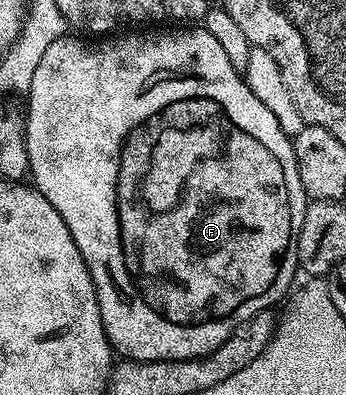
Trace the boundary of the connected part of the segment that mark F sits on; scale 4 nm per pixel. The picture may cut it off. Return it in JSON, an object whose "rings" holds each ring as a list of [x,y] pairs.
{"rings":[[[155,28],[152,30],[155,30],[152,34],[120,33],[118,36],[103,36],[98,40],[88,40],[83,36],[75,36],[79,38],[64,36],[53,40],[53,44],[49,44],[49,48],[45,48],[45,56],[41,56],[41,64],[37,64],[37,72],[33,72],[31,92],[25,98],[25,102],[27,102],[27,110],[25,109],[27,168],[30,181],[35,189],[45,195],[49,204],[53,204],[53,208],[57,208],[61,220],[65,220],[65,228],[69,228],[69,232],[89,268],[97,292],[97,304],[101,308],[101,320],[107,338],[111,341],[112,351],[116,355],[123,354],[119,356],[133,362],[180,362],[190,358],[204,358],[206,354],[212,354],[214,350],[221,348],[221,344],[225,344],[225,340],[229,340],[229,336],[234,334],[241,324],[245,324],[245,320],[257,316],[257,312],[272,309],[276,305],[274,302],[281,301],[280,303],[282,303],[284,301],[285,295],[292,289],[291,281],[294,280],[295,274],[297,275],[299,270],[297,236],[301,232],[301,220],[305,220],[305,208],[309,199],[303,190],[301,176],[297,172],[294,141],[283,131],[281,124],[277,124],[277,116],[273,116],[273,112],[269,112],[269,108],[265,108],[265,104],[261,104],[261,100],[257,100],[257,96],[253,96],[253,92],[247,87],[246,77],[240,71],[235,70],[233,64],[229,64],[229,59],[225,57],[225,51],[221,48],[221,44],[217,44],[217,40],[213,40],[213,36],[209,36],[209,32],[202,28]]]}

